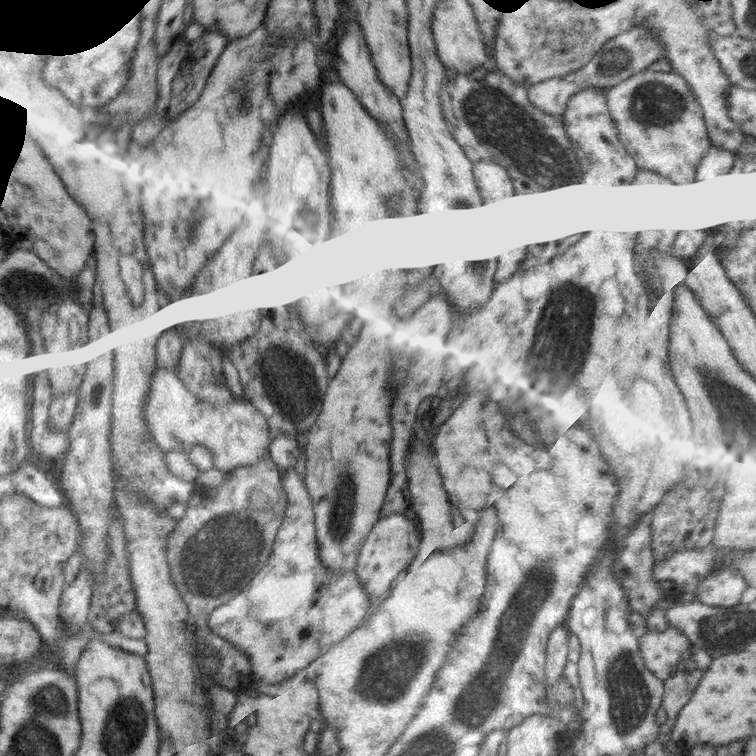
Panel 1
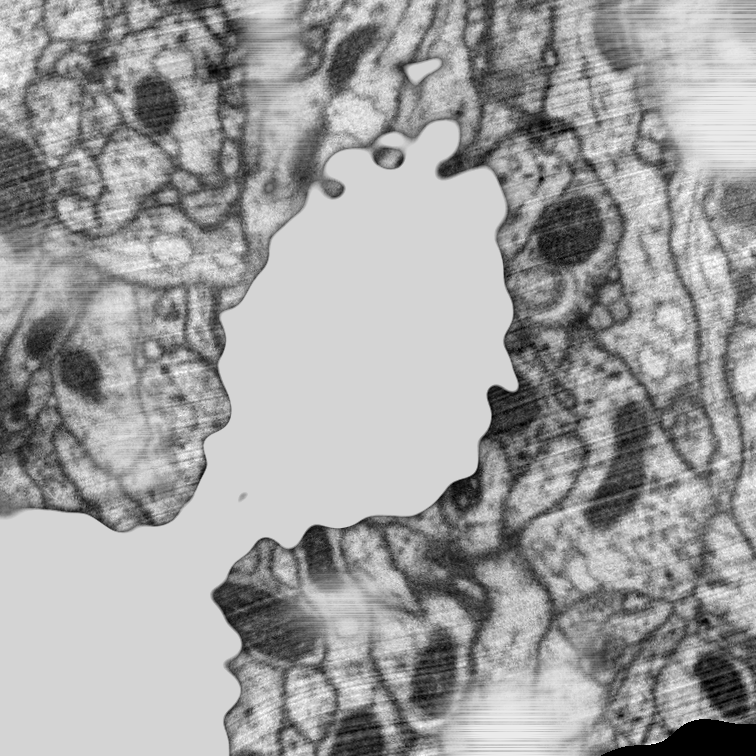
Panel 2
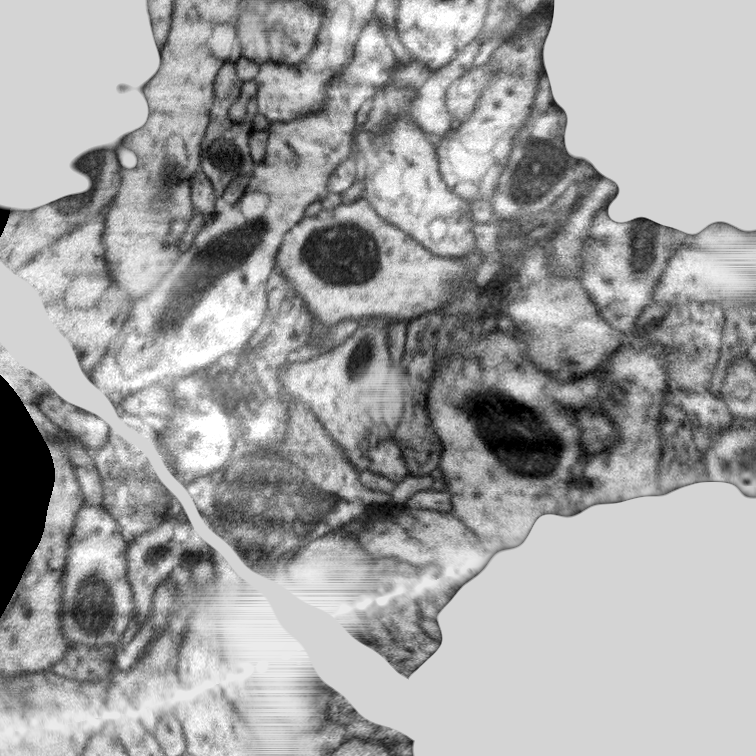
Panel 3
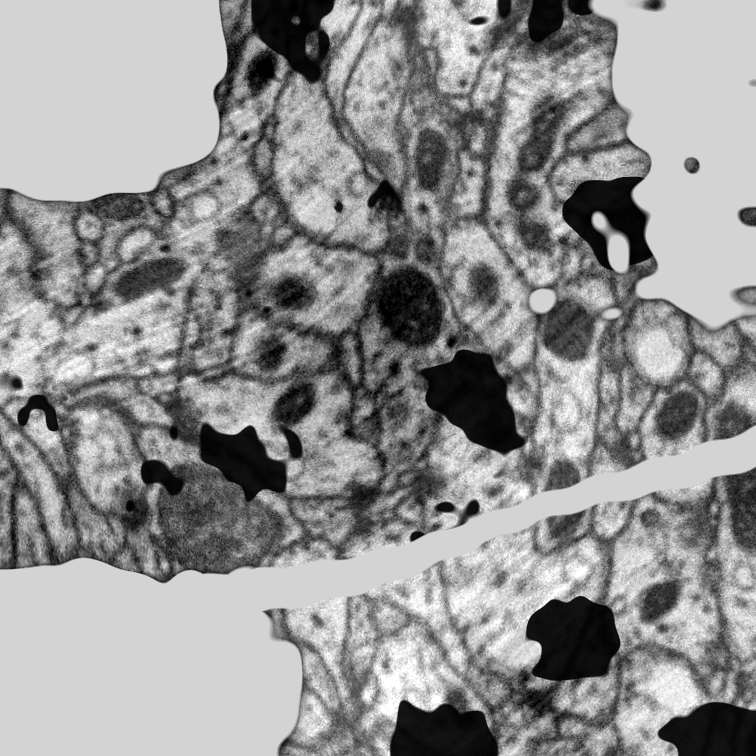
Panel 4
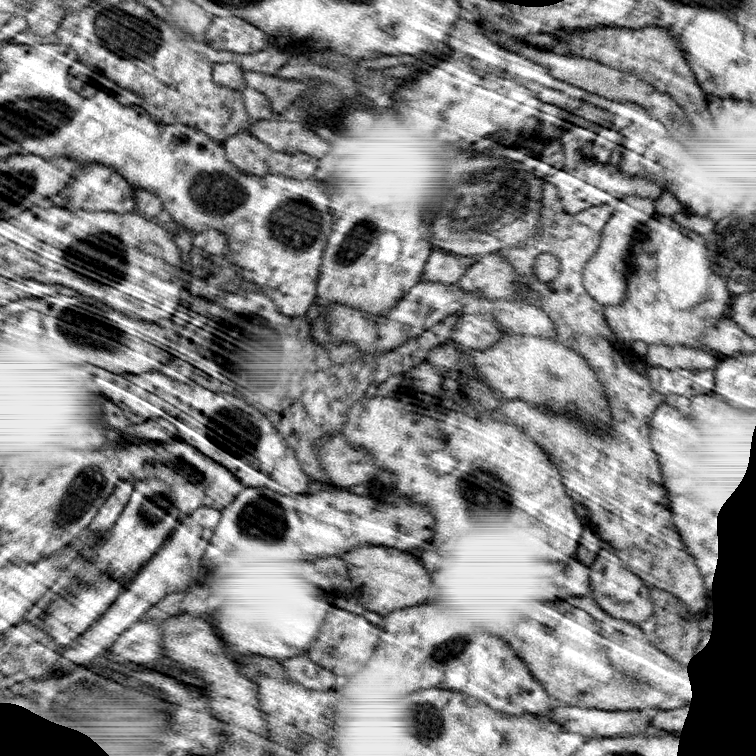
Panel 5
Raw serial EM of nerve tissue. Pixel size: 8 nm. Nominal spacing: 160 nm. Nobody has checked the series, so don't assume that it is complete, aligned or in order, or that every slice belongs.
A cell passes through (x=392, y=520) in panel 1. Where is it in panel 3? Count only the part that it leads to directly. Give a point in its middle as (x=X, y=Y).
(x=344, y=261)

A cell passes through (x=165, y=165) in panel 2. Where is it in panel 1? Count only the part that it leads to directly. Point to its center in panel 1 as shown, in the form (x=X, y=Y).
(x=661, y=650)

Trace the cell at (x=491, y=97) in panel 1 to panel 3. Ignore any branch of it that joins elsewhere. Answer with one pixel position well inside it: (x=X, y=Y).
(x=408, y=652)

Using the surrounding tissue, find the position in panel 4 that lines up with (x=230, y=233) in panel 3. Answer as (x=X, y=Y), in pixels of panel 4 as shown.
(x=133, y=270)

